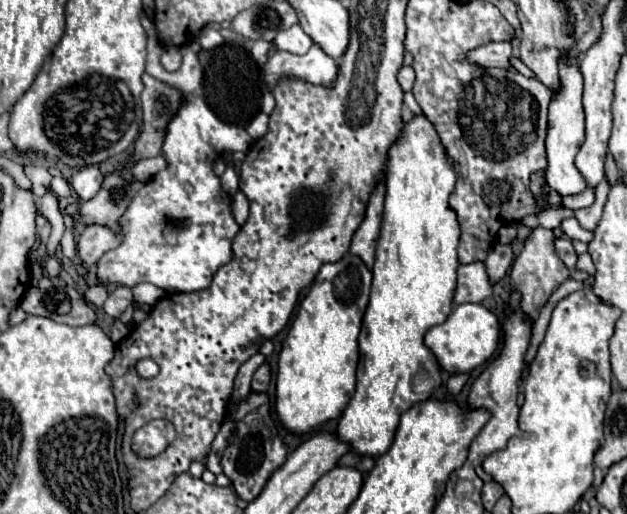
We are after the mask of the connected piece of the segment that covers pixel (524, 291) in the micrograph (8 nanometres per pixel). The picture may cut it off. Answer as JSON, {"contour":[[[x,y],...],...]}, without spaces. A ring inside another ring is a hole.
{"contour":[[[533,229],[531,237],[525,241],[525,249],[521,255],[515,259],[513,269],[511,269],[511,291],[521,295],[519,301],[519,311],[525,315],[529,321],[537,321],[539,311],[545,307],[553,291],[565,281],[565,279],[575,279],[576,281],[585,281],[589,274],[578,269],[567,269],[565,263],[557,257],[553,249],[553,231],[549,229]]]}

